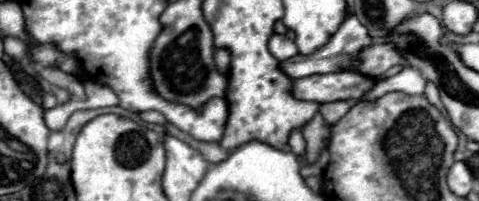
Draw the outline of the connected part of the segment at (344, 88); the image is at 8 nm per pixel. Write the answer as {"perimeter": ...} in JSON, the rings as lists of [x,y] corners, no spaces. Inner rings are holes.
{"perimeter":[[[334,72],[292,80],[290,94],[298,100],[314,100],[320,104],[336,100],[356,102],[372,86],[374,86],[372,78],[364,78],[354,72]]]}

